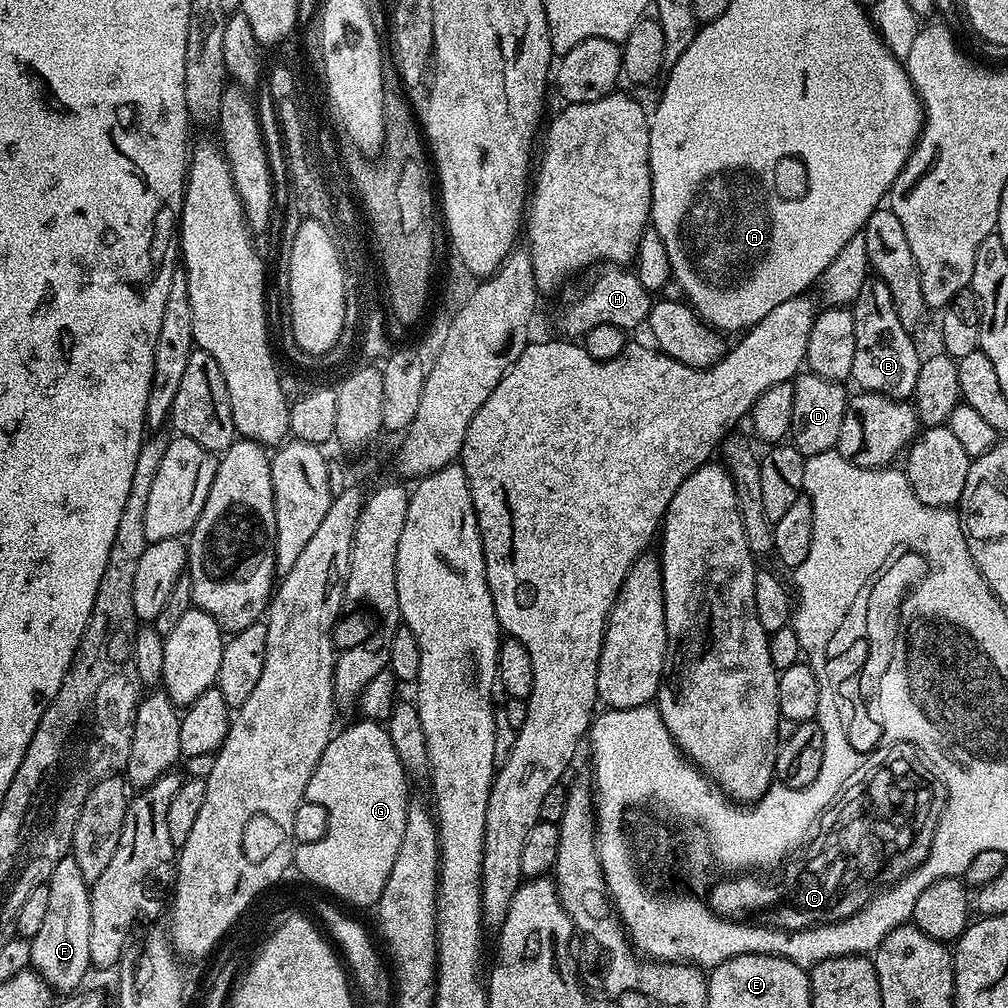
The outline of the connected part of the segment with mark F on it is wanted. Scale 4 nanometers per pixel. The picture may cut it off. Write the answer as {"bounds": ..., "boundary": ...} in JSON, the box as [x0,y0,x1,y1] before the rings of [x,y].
{"bounds":[31,854,93,994],"boundary":[[[71,854],[63,856],[54,866],[50,878],[46,881],[47,895],[46,915],[38,934],[34,934],[31,967],[39,972],[40,979],[53,993],[72,994],[84,980],[88,968],[93,967],[90,958],[90,883],[82,876]]]}

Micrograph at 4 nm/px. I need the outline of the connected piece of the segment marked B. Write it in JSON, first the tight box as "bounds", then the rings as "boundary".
{"bounds":[851,274,922,401],"boundary":[[[870,274],[866,278],[866,282],[862,282],[862,290],[858,290],[858,298],[851,304],[852,317],[854,318],[854,366],[852,367],[851,383],[856,383],[857,389],[865,392],[881,392],[884,396],[892,396],[895,400],[907,401],[909,397],[915,393],[916,383],[918,382],[918,370],[920,369],[920,361],[922,352],[916,349],[913,333],[906,330],[906,326],[902,326],[902,322],[898,319],[898,310],[894,310],[894,298],[890,294],[890,286],[886,286],[886,282],[881,276]]]}

